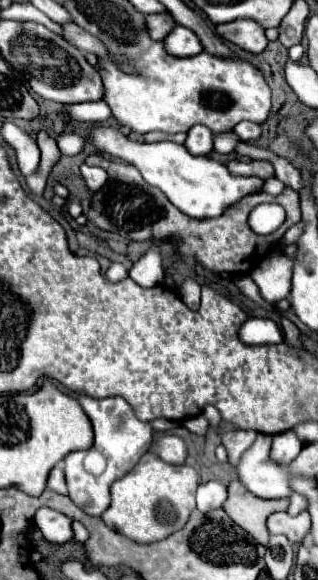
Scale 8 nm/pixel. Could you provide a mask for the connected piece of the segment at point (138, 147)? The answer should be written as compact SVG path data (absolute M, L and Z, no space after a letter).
M94 125L88 129L88 141L98 153L108 153L114 159L122 159L140 169L146 183L164 191L164 195L194 219L218 217L228 205L258 191L264 185L260 177L232 177L226 165L210 157L194 157L184 145L160 141L160 143L134 143L120 129L110 125Z

